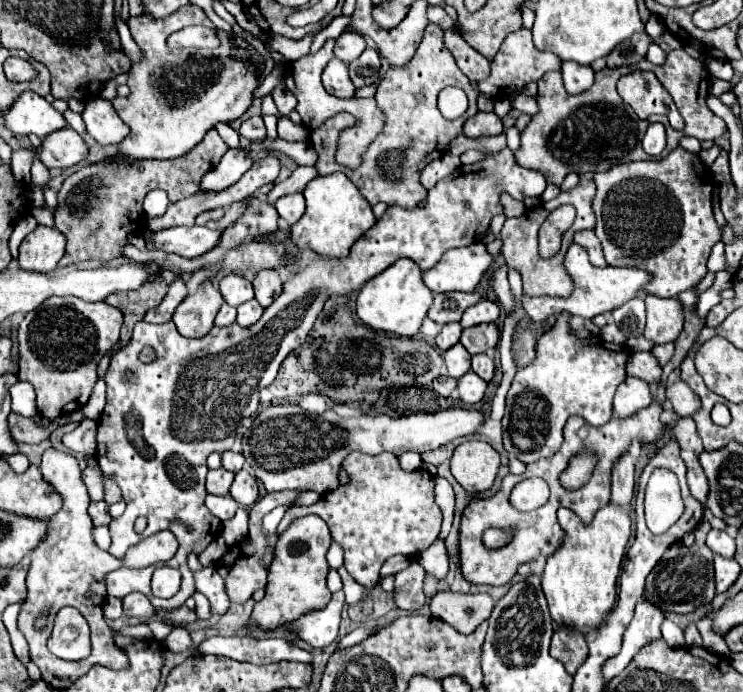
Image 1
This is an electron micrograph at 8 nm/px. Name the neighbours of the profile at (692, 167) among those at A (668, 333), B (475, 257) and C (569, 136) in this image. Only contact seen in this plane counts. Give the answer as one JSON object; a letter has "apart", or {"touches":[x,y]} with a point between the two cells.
{"A":{"touches":[660,296]},"B":"apart","C":{"touches":[618,164]}}

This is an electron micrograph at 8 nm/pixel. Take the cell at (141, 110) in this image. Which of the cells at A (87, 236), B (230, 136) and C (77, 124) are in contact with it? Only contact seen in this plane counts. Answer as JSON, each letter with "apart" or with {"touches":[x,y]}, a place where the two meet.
{"A":{"touches":[164,159]},"B":{"touches":[221,122]},"C":"apart"}

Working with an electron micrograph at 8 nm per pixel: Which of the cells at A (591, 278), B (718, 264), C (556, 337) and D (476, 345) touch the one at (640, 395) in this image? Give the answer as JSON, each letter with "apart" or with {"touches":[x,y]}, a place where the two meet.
{"A":"apart","B":"apart","C":{"touches":[614,394]},"D":"apart"}

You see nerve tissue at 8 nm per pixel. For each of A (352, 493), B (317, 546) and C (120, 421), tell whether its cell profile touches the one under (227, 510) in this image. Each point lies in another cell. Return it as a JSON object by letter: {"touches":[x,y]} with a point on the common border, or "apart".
{"A":"apart","B":"apart","C":{"touches":[210,511]}}

